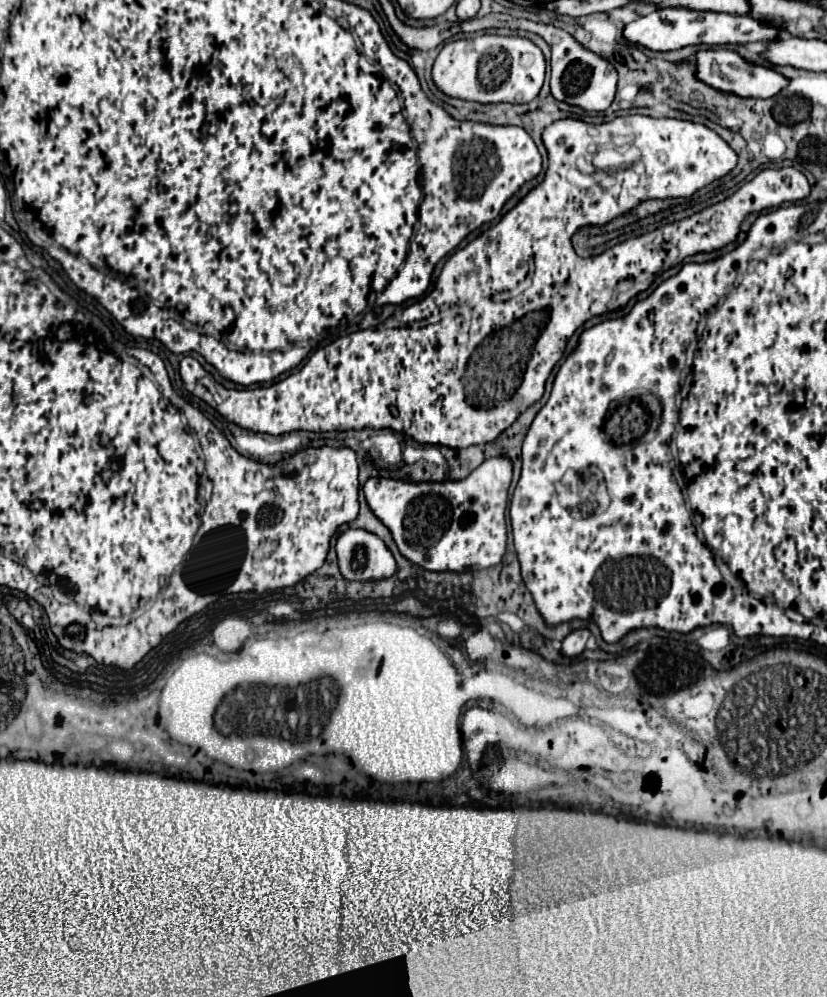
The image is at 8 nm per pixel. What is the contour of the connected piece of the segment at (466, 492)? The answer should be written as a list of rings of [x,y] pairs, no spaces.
[[[506,455],[490,457],[460,481],[400,481],[370,477],[364,483],[364,495],[374,515],[392,531],[400,553],[412,563],[428,571],[474,571],[498,565],[506,553],[507,527],[504,513],[508,506],[508,490],[512,479],[512,461]]]

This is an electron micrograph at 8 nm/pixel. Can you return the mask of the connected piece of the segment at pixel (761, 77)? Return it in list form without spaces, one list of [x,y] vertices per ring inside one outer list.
[[[730,49],[698,51],[696,61],[698,61],[698,79],[702,79],[706,85],[710,85],[714,89],[730,91],[730,93],[736,93],[740,97],[760,97],[760,99],[768,99],[768,97],[778,95],[790,83],[788,77],[780,75],[772,67],[764,67],[764,65],[750,63],[742,55],[738,55],[736,51],[730,51]]]

